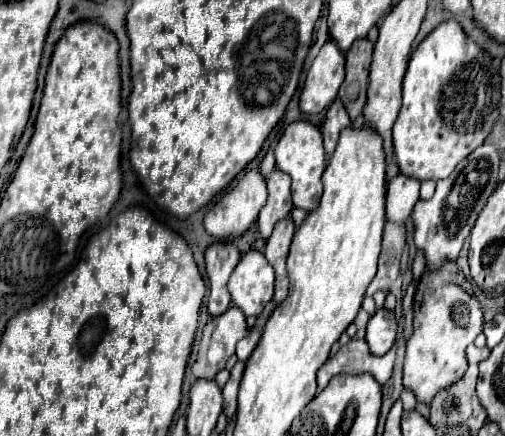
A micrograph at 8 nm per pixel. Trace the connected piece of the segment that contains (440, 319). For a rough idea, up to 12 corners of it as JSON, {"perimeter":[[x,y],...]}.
{"perimeter":[[456,264],[424,272],[404,388],[456,384],[482,308]]}

